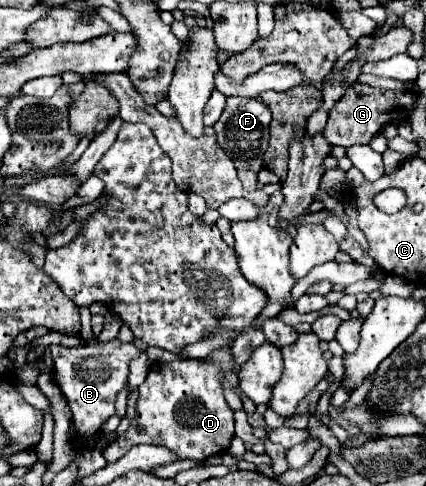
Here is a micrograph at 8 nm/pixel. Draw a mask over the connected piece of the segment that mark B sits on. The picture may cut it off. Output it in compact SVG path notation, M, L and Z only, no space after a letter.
M99 342L97 346L79 346L79 348L65 348L65 346L49 346L55 362L55 382L59 384L63 396L69 402L73 412L73 420L77 426L79 436L93 436L99 432L101 424L115 414L115 398L127 386L129 364L131 360L139 358L143 350L139 350L133 342Z

